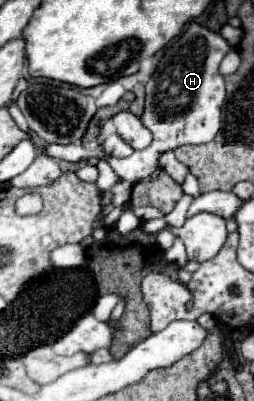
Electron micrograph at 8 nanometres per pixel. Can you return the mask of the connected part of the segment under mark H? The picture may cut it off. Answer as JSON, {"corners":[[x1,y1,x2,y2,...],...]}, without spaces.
{"corners":[[190,22,184,34,168,44,154,76,146,84,146,106,142,114,142,124,152,132,152,144,146,150,134,150,128,158,112,158,106,156,100,146,84,148,82,144,46,144,46,154,66,162,80,162,84,158,96,156,110,162,116,174,130,184,144,180,154,170,158,170,158,160,164,152,188,144,206,144,218,134,222,126,220,112,226,98,224,76,218,72,218,66,230,50,230,44,220,34,208,30,206,26,200,26,198,22]]}

